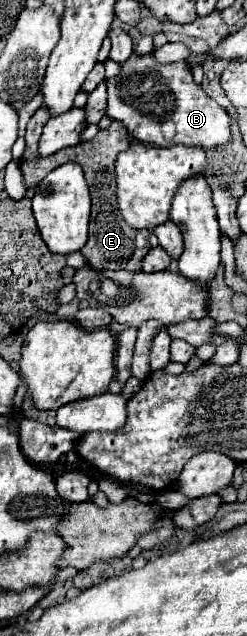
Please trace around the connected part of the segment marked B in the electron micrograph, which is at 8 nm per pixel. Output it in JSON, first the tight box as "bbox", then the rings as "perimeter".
{"bbox":[107,53,231,149],"perimeter":[[[133,53],[125,63],[123,71],[107,79],[109,99],[107,115],[115,121],[121,121],[129,133],[141,143],[157,147],[201,147],[213,149],[229,143],[231,139],[231,117],[217,105],[205,91],[193,81],[191,71],[185,61],[161,65],[149,55]]]}

